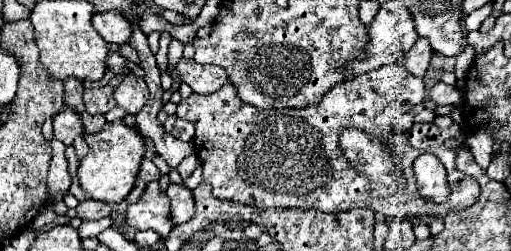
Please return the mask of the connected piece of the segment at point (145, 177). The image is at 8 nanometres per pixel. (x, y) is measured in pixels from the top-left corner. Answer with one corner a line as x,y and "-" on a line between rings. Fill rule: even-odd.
144,159
142,165
140,165
140,171
138,171
136,185
134,185
134,189
130,191
130,195
126,197
126,201
128,201
128,203
138,201
138,197
140,197
142,191
144,191
144,187
146,187
150,181
158,181
158,179
160,179
160,171
158,171
158,167
156,167
150,159

